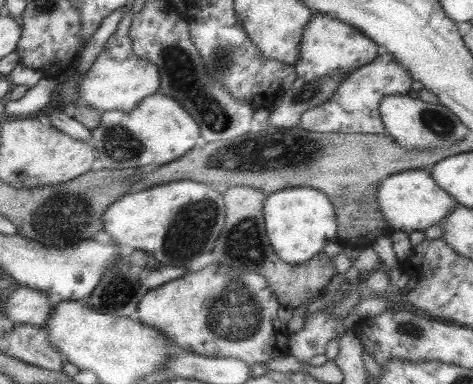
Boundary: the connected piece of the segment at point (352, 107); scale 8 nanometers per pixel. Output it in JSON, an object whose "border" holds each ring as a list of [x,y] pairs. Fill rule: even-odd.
{"border":[[[380,52],[373,62],[361,66],[341,82],[339,88],[323,104],[306,110],[299,121],[299,127],[309,132],[327,134],[386,134],[386,128],[379,110],[384,96],[391,94],[407,95],[412,87],[416,86],[411,75],[403,69],[394,58],[385,52]]]}

